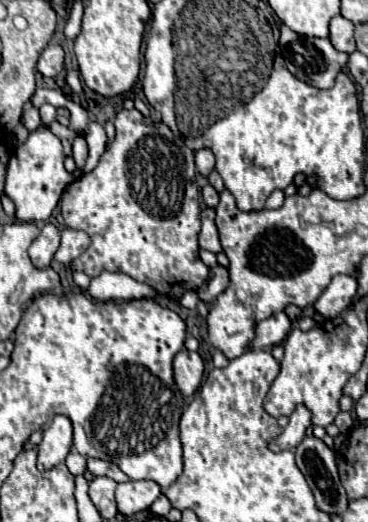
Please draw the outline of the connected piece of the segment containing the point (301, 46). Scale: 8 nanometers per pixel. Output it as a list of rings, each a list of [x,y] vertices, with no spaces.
[[[280,26],[280,48],[282,48],[282,56],[286,60],[286,68],[290,70],[290,74],[316,88],[330,88],[334,84],[338,72],[348,62],[348,54],[336,50],[328,38],[300,36],[286,26]]]

